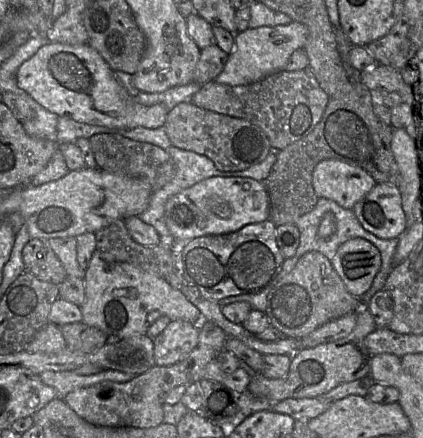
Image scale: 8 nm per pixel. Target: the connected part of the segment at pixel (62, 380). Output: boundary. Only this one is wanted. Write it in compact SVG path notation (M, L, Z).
M104 369L101 372L90 375L80 375L73 371L51 370L40 374L42 382L53 387L57 392L57 398L61 399L64 399L68 393L78 388L88 387L104 381L126 382L133 377L135 375L111 369Z

